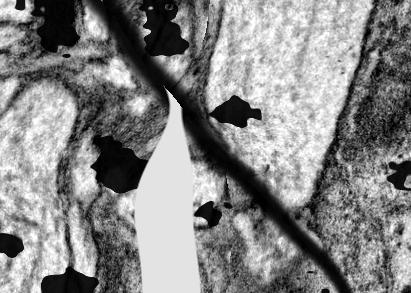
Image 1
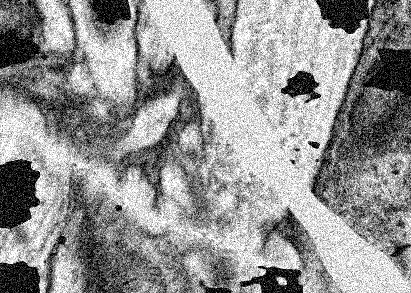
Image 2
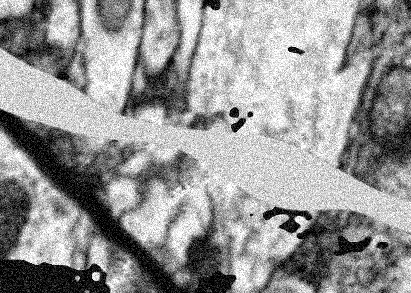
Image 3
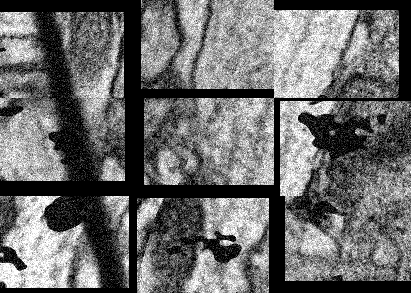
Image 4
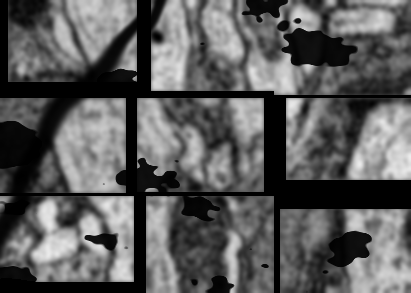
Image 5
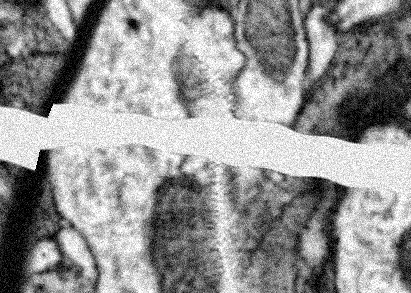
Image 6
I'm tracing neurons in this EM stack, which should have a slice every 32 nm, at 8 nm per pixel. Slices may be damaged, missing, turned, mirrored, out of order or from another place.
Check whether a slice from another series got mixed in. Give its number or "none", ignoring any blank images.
none

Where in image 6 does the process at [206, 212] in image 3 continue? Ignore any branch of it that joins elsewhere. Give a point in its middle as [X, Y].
[205, 107]

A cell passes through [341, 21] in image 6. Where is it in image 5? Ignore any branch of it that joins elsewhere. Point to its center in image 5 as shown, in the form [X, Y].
[362, 22]

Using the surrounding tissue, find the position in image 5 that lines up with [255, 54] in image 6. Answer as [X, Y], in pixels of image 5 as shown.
[255, 42]

